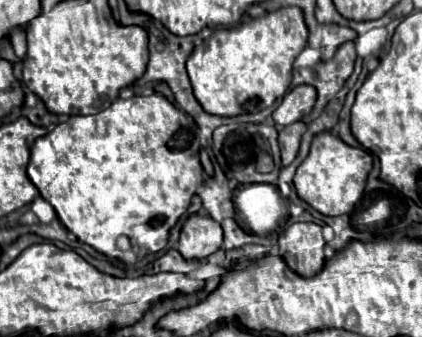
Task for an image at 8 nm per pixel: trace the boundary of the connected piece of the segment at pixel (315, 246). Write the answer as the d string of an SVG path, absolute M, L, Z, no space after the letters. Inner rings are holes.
M292 223L278 235L280 257L302 277L316 275L324 265L322 227L318 223Z

